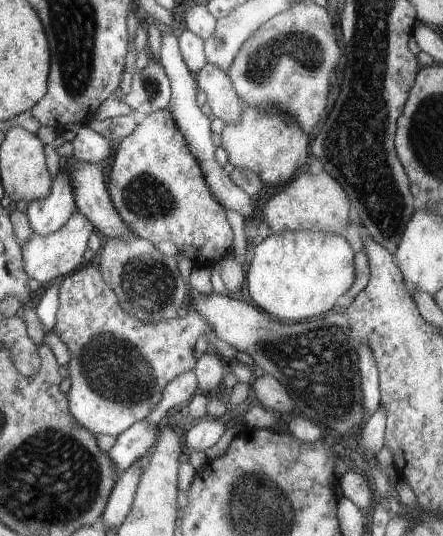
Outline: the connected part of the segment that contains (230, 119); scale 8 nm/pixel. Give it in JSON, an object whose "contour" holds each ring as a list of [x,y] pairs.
{"contour":[[[210,63],[196,76],[199,89],[206,93],[206,103],[212,114],[225,124],[237,124],[240,121],[242,101],[232,87],[229,72]]]}

